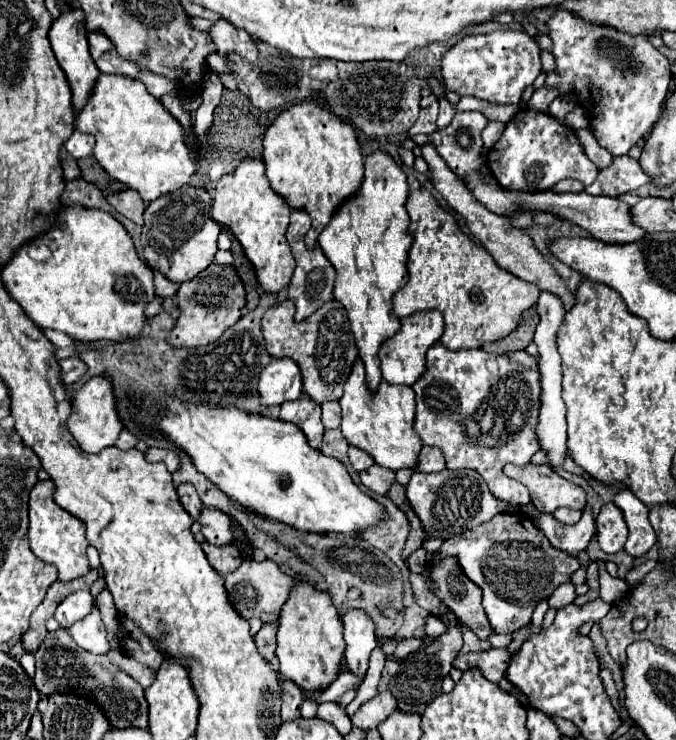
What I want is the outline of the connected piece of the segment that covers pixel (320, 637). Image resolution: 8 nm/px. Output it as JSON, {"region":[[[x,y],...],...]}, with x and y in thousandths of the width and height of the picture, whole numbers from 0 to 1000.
{"region":[[[438,778],[435,786],[438,789],[432,789],[429,805],[420,814],[411,835],[408,889],[420,916],[438,922],[456,935],[479,932],[497,919],[509,884],[503,832],[485,800],[467,797],[456,784],[447,784],[444,778]]]}

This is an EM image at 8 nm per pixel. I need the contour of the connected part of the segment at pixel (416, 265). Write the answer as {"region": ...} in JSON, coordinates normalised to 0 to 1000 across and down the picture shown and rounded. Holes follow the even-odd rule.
{"region":[[[604,265],[601,276],[604,276],[601,284],[607,289],[607,316],[612,319],[612,330],[604,341],[604,381],[580,403],[583,424],[595,430],[618,419],[633,419],[633,416],[651,419],[657,427],[657,451],[651,462],[666,473],[710,470],[719,462],[731,462],[751,454],[763,443],[769,424],[793,411],[799,392],[790,384],[769,378],[754,368],[743,365],[710,330],[698,327],[692,316],[680,314],[675,295],[657,281],[651,281],[639,265],[624,268],[624,276],[621,273],[612,276],[612,265]],[[630,278],[636,281],[636,289],[627,289]]]}

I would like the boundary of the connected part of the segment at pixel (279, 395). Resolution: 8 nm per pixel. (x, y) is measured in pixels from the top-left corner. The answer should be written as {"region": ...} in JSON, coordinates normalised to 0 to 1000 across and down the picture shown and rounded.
{"region":[[[405,484],[385,505],[382,530],[393,549],[414,549],[423,541],[441,541],[450,535],[441,492],[432,484]]]}

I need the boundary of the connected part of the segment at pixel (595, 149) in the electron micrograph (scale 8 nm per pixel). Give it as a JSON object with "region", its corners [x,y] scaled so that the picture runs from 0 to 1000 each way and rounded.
{"region":[[[858,173],[858,176],[852,176],[852,184],[855,184],[855,189],[858,189],[858,195],[861,195],[864,205],[867,205],[867,211],[879,222],[888,222],[888,227],[899,227],[899,222],[905,219],[905,211],[902,211],[902,205],[896,200],[891,200],[882,192],[879,181],[870,173]]]}

